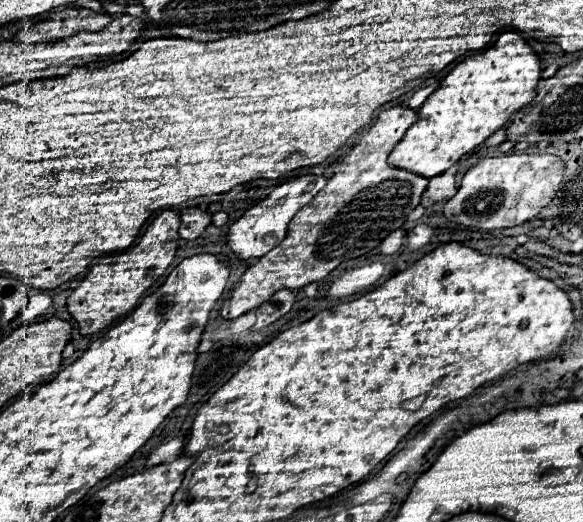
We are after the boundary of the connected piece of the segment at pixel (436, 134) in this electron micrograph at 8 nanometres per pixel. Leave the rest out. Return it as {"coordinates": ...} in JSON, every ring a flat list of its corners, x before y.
{"coordinates":[[501,32,497,40,485,50,467,56,461,60,439,84,439,88,423,102,419,108,417,122,405,132,403,140,389,154,389,164,397,168,405,168,409,172,421,174,425,178,433,178,451,168,463,154,473,152,485,138,489,138,495,130,505,126,511,116,523,106,531,104,535,98,537,84,541,80,541,62,533,48,517,34,517,32]]}

